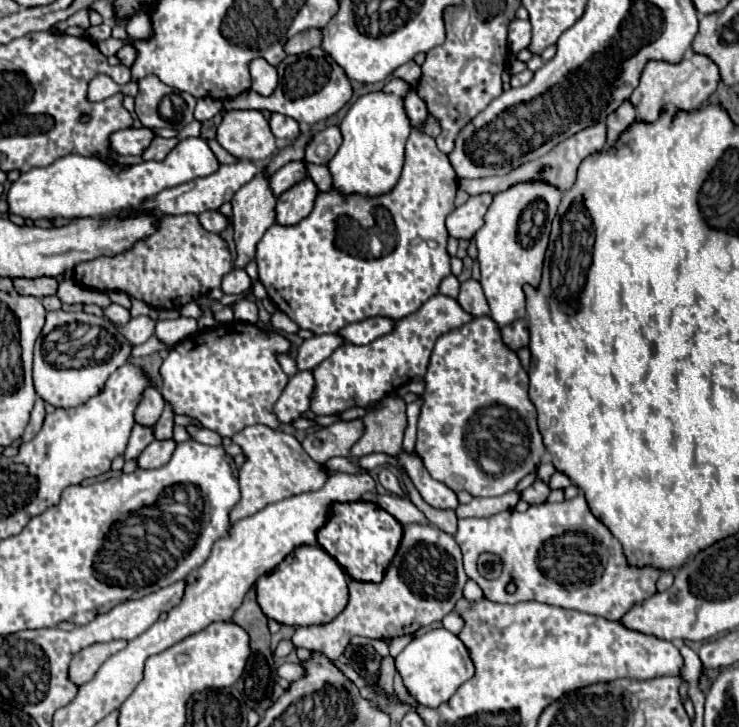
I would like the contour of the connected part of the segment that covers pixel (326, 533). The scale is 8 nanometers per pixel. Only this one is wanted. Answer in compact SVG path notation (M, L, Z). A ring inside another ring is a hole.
M345 502L331 504L329 518L325 526L317 532L317 542L323 550L327 550L343 570L359 582L379 582L391 564L399 542L403 536L403 526L375 502Z

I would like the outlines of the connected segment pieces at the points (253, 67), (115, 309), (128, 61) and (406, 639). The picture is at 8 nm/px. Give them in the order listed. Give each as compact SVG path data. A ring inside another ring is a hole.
M257 58L257 60L251 60L249 70L251 70L251 78L253 78L251 88L263 96L269 96L277 86L277 68L271 66L267 60Z
M111 304L109 308L105 308L105 314L107 314L109 320L115 322L115 324L127 324L127 322L131 320L129 310L123 308L123 306L119 306L119 304Z
M125 44L119 52L117 52L117 58L125 64L125 66L133 66L135 58L137 58L137 50L133 48L133 44Z
M405 635L391 639L389 646L389 654L395 660L400 652L411 642L413 639L412 635Z

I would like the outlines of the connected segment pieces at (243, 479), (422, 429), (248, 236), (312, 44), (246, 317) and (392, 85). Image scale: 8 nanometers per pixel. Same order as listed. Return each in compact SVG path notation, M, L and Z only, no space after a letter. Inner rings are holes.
M253 424L253 426L243 428L231 438L231 442L237 444L245 456L245 462L239 470L241 500L231 510L233 522L253 516L255 512L263 510L267 504L273 504L273 502L279 502L279 500L285 500L303 492L319 490L327 480L325 468L313 462L293 436L283 434L279 430L271 430L265 424Z
M489 316L473 318L469 324L441 336L433 348L427 372L423 376L425 380L425 390L421 394L423 404L421 404L421 414L417 422L417 448L415 452L423 458L425 468L429 474L447 484L453 492L467 490L473 496L501 496L505 492L515 490L517 482L527 476L545 456L545 444L543 438L537 430L537 412L533 402L527 396L527 386L529 378L527 372L523 370L517 354L509 350L499 334L497 324ZM497 432L511 432L511 466L501 470L499 474L487 474L479 460L471 456L467 450L467 434L483 434L483 440L491 440L497 436Z
M259 172L251 182L247 182L235 196L233 196L233 230L235 230L235 244L237 244L237 258L235 268L245 268L255 258L255 248L261 236L267 232L269 226L275 224L275 202L277 198L269 190L269 178Z
M311 28L311 30L299 32L297 36L289 38L285 42L285 52L287 54L303 54L303 52L317 48L317 46L321 46L321 30Z
M240 299L230 304L233 308L234 318L236 321L256 324L258 319L258 308L256 304L247 299Z
M391 78L387 84L385 84L385 92L387 94L395 94L397 98L405 98L405 92L409 92L409 84L407 82L403 82L403 80L399 80L399 78Z

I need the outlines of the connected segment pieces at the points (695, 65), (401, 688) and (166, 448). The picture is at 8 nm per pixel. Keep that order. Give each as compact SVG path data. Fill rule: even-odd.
M689 52L679 64L667 64L667 62L649 62L641 74L641 82L635 88L631 96L631 104L637 110L637 120L641 122L653 122L659 114L667 112L669 116L675 116L677 112L695 112L709 96L715 92L719 84L719 68L701 54Z
M396 671L395 676L394 676L394 690L396 693L397 700L400 701L402 704L408 705L409 707L411 707L412 711L415 711L418 706L418 703L408 693L403 682L401 681L402 679L399 673Z
M153 440L137 458L141 468L161 468L163 464L167 464L171 460L171 454L175 450L177 442L171 440Z

